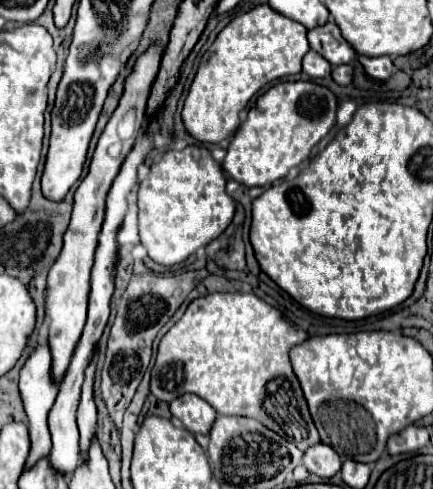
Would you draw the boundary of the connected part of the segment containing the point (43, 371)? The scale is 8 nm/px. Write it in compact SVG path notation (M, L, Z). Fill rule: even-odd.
M46 344L38 346L32 356L26 360L22 372L20 372L20 394L24 400L24 408L28 414L28 430L30 430L30 454L26 458L26 470L32 468L38 460L46 458L50 452L50 432L48 432L48 412L54 406L58 386L50 380L50 350Z

